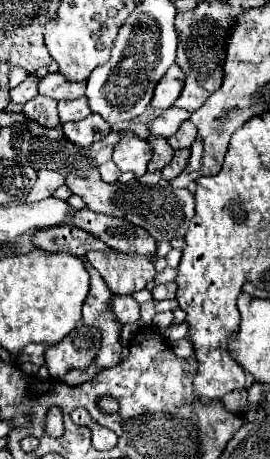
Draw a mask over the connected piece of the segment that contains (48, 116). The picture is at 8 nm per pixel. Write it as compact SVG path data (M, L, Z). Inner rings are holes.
M37 95L35 99L27 101L23 105L23 113L29 119L37 121L39 125L43 125L43 127L59 127L61 125L61 119L57 115L57 101L47 99L43 95Z

